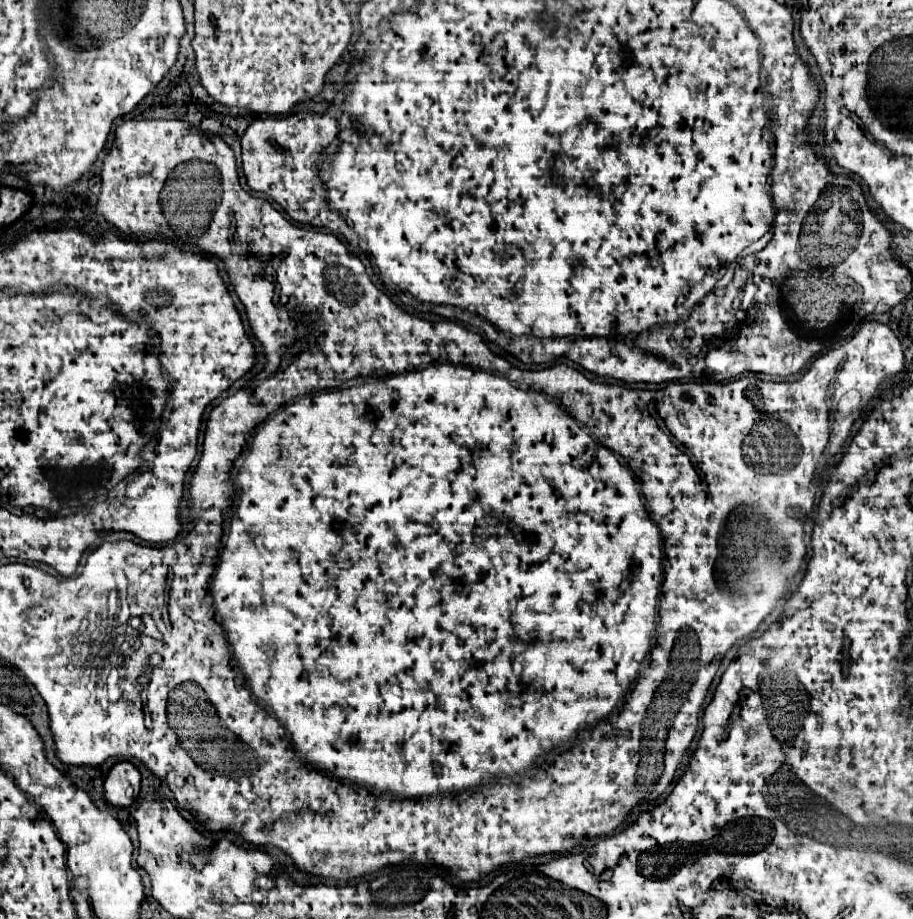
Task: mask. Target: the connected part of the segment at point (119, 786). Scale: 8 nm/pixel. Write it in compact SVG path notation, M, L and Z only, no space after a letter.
M119 762L111 768L105 780L105 802L111 806L131 806L141 788L141 776L131 762Z

